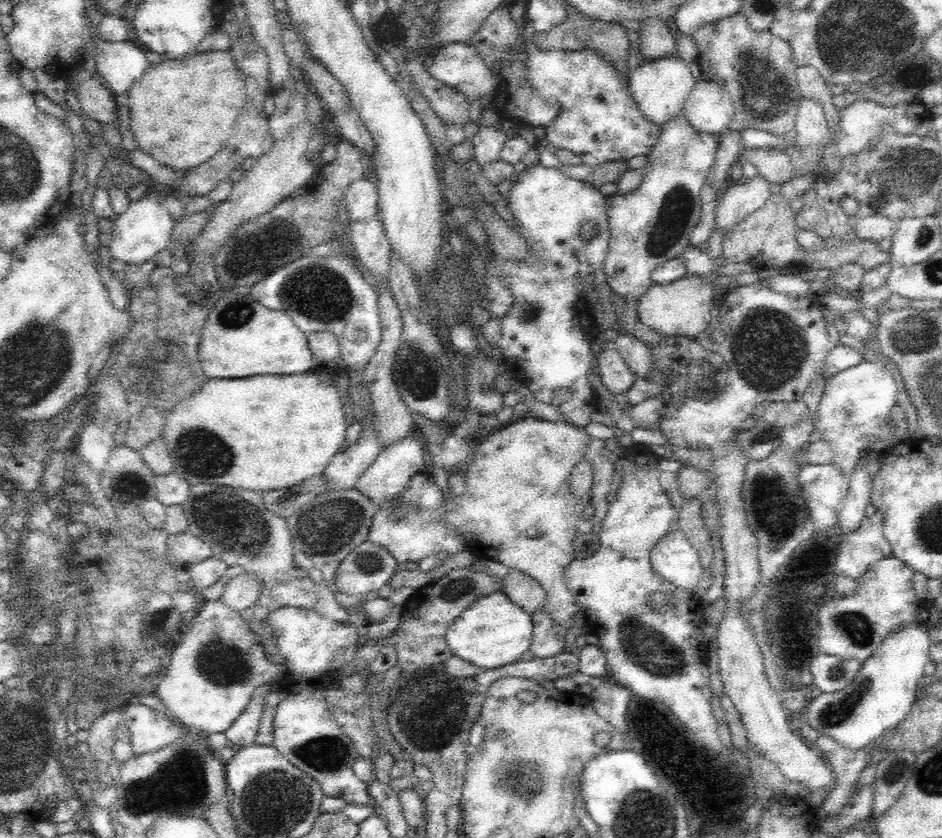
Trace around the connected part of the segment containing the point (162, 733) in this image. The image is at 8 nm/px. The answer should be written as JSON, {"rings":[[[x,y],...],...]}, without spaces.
{"rings":[[[126,704],[123,709],[123,723],[130,731],[133,755],[154,752],[172,744],[185,734],[183,724],[172,721],[167,714],[152,710],[144,704]]]}

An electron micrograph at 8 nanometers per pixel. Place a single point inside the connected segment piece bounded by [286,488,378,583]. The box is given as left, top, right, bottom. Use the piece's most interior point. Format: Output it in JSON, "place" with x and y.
{"place":[327,529]}

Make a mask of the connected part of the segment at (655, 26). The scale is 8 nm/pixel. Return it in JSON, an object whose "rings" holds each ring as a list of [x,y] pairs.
{"rings":[[[651,18],[641,22],[644,25],[638,32],[640,56],[650,61],[670,55],[677,56],[674,48],[679,37],[669,29],[665,21]]]}

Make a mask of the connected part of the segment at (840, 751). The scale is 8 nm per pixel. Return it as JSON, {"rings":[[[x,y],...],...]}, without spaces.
{"rings":[[[819,735],[813,747],[822,752],[822,760],[830,764],[832,772],[836,775],[834,789],[831,794],[825,795],[821,806],[827,814],[838,814],[850,798],[862,769],[867,766],[874,752],[874,743],[852,750],[840,746],[826,735]]]}

